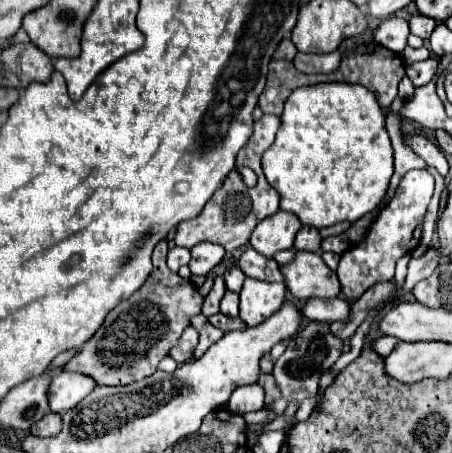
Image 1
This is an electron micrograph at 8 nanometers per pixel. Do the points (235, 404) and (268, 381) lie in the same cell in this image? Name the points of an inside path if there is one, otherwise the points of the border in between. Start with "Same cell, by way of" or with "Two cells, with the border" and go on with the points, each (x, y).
Two cells, with the border (257, 383), (261, 384), (264, 387), (264, 392), (266, 393), (265, 407)

